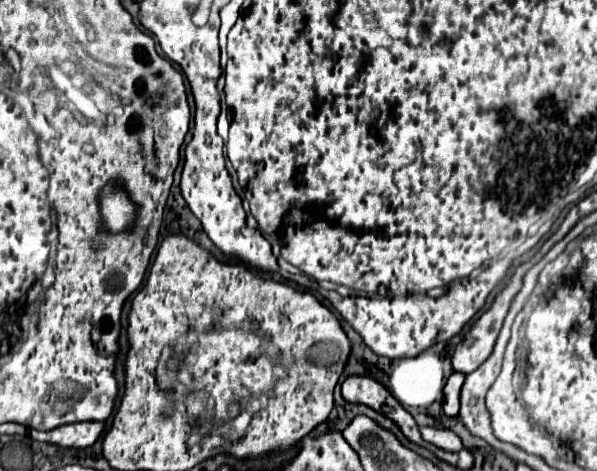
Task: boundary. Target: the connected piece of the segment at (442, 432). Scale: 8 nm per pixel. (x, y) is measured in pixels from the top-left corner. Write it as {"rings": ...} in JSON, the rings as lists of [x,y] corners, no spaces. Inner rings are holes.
{"rings":[[[421,427],[421,435],[425,441],[445,449],[445,451],[461,451],[463,443],[457,433],[451,429],[435,429],[435,427]]]}

